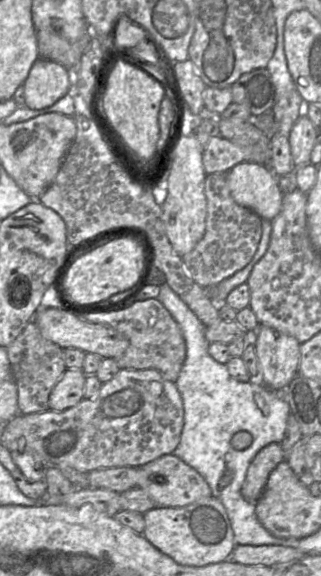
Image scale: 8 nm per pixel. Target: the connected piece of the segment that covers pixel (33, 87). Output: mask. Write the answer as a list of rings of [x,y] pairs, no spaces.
[[[39,56],[23,85],[24,106],[40,110],[52,106],[70,92],[72,74],[63,65]]]

